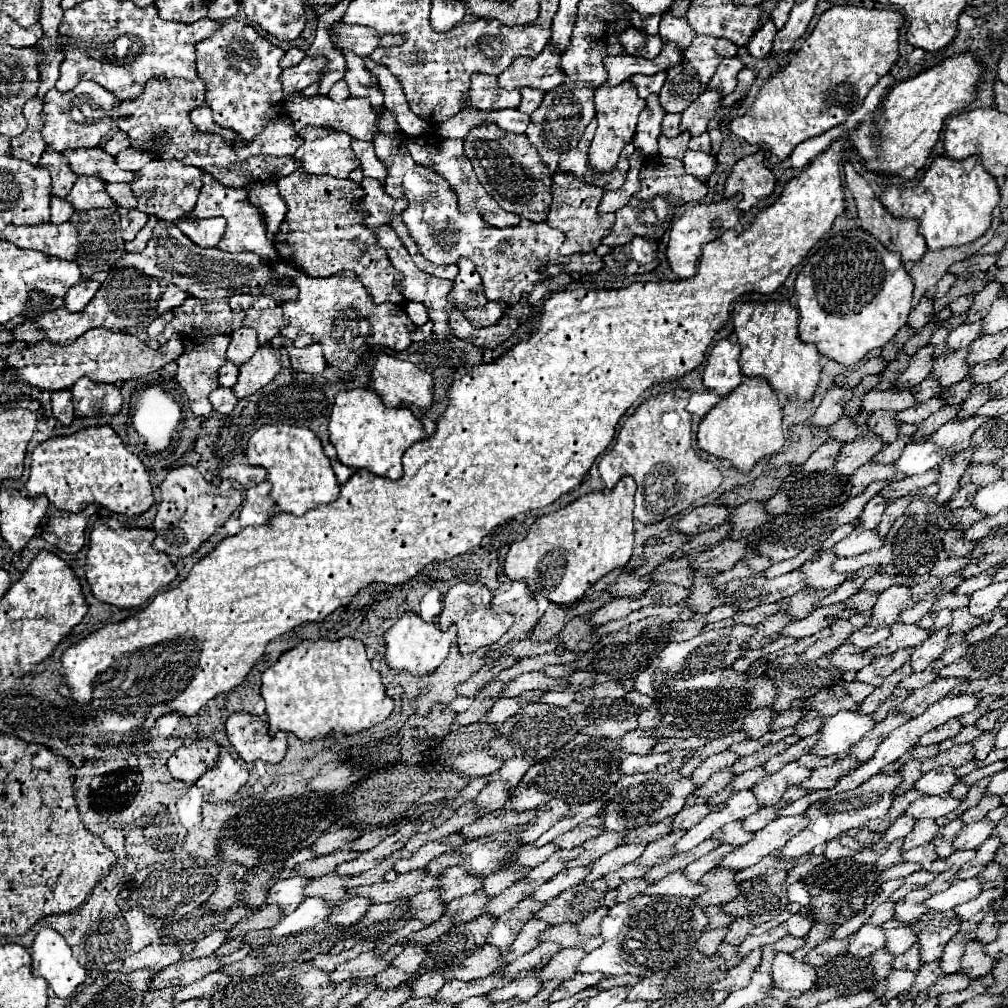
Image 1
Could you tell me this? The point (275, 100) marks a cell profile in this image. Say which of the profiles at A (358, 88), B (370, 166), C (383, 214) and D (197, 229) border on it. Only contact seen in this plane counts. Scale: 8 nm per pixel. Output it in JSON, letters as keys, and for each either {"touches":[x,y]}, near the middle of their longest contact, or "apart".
{"A":"apart","B":"apart","C":"apart","D":"apart"}

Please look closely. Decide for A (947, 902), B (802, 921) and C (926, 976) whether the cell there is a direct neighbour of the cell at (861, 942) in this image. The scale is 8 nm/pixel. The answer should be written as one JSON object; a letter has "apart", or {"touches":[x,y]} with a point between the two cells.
{"A":"apart","B":"apart","C":"apart"}

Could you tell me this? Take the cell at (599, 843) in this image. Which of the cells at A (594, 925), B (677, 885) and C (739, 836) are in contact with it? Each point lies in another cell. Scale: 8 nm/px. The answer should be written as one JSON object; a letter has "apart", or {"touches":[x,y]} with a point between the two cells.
{"A":"apart","B":"apart","C":"apart"}

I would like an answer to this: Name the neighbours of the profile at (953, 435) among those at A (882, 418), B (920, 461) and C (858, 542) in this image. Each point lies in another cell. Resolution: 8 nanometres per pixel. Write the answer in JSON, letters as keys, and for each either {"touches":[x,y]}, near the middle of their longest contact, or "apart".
{"A":"apart","B":{"touches":[939,446]},"C":"apart"}

